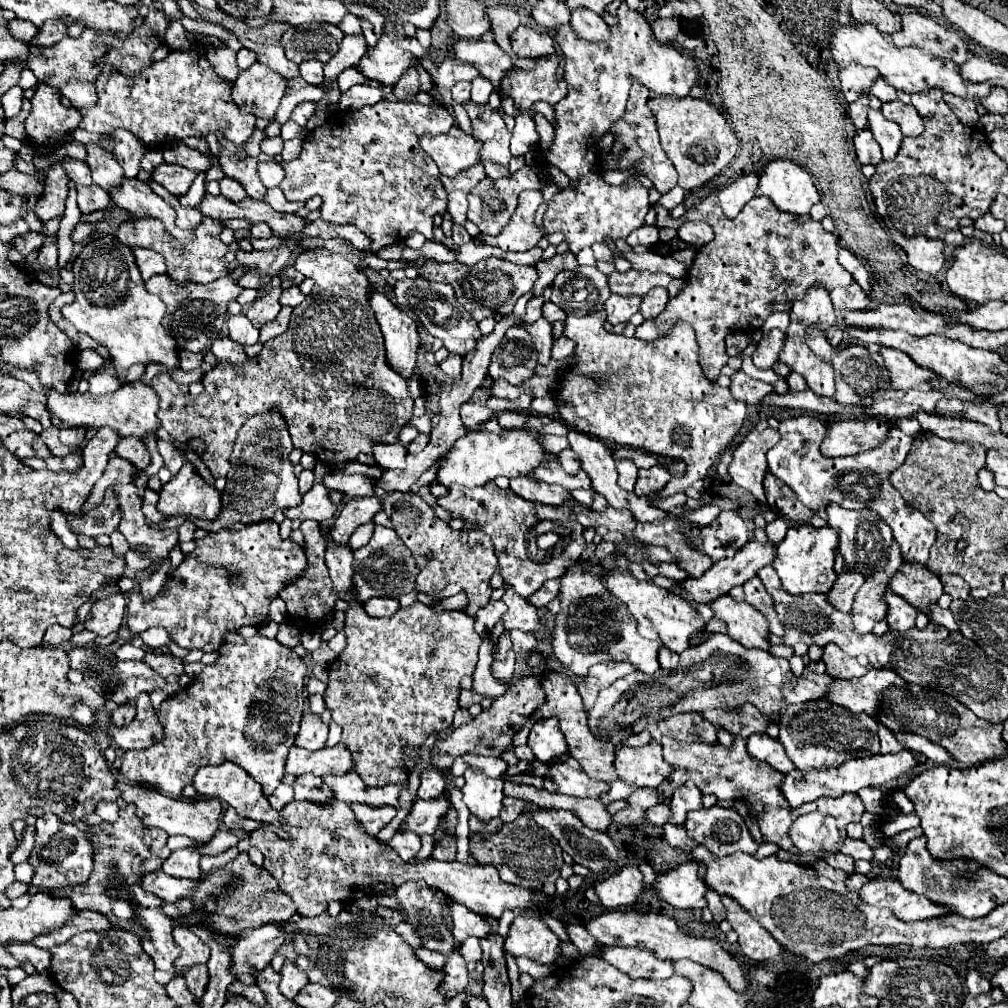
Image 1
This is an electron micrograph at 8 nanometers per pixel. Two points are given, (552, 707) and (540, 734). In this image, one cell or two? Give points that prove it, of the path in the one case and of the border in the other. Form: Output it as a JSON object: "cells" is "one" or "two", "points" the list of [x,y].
{"cells":"two","points":[[528,744],[528,736],[530,736],[530,730],[532,730],[534,724],[553,717],[560,720],[566,744]]}

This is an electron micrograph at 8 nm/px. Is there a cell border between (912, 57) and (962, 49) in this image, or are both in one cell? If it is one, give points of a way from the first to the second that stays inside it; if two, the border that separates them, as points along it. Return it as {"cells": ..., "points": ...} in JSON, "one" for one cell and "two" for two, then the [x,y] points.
{"cells":"two","points":[[890,36],[891,41],[898,48],[917,46],[928,54],[941,56],[961,65]]}

